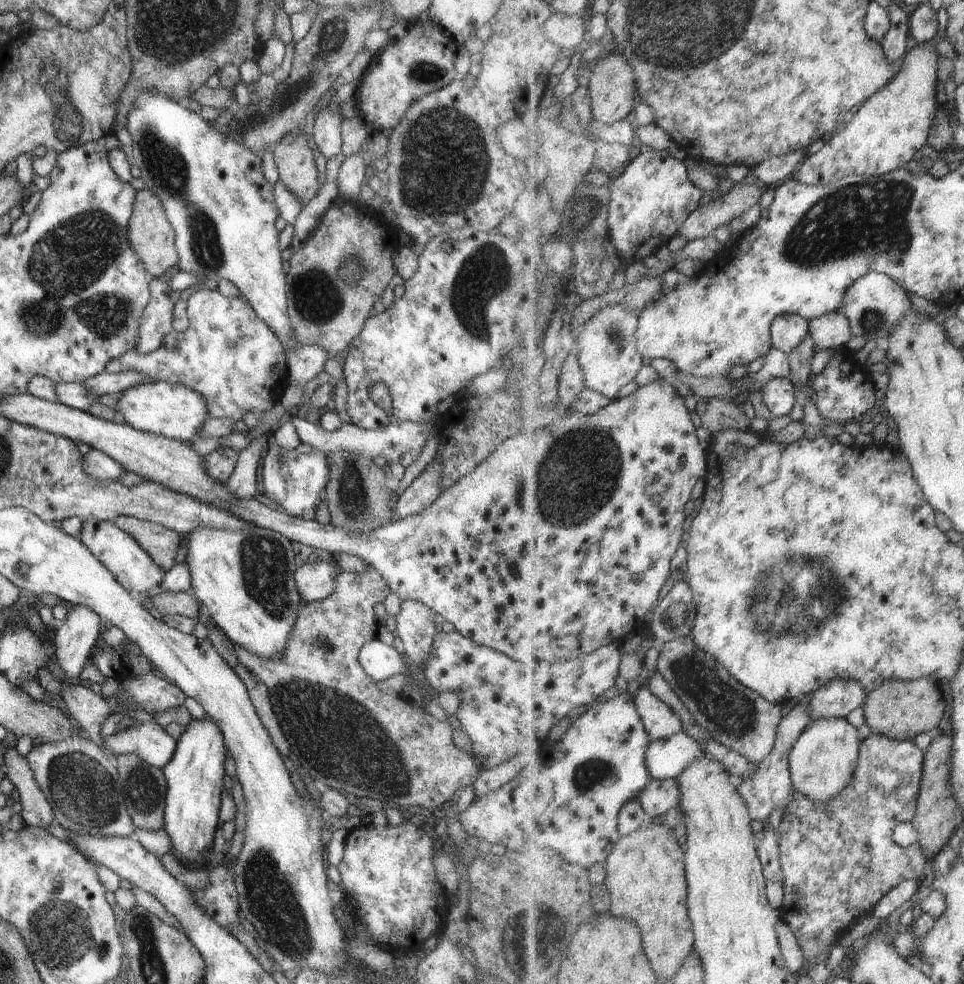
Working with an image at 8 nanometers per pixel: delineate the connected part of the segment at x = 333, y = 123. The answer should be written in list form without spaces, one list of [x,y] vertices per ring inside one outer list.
[[[323,106],[323,110],[319,110],[313,120],[313,143],[325,160],[340,153],[339,124],[342,119],[339,116],[339,111],[338,108],[329,110]]]

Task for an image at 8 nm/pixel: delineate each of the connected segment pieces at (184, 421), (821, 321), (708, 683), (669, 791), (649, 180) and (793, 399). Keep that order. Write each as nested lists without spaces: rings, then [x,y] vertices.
[[[167,381],[143,382],[122,390],[116,396],[113,409],[118,421],[125,422],[138,431],[188,442],[198,433],[205,417],[209,417],[200,394],[185,385]]]
[[[839,311],[810,321],[809,334],[814,338],[819,349],[835,350],[846,347],[851,340],[852,324]]]
[[[691,635],[660,644],[660,646],[657,670],[689,710],[692,718],[711,734],[711,738],[736,750],[738,753],[744,754],[750,761],[758,765],[763,762],[775,746],[778,728],[784,717],[781,714],[781,706],[770,703],[757,691],[751,690],[742,682],[739,682],[726,666],[717,662],[713,655],[705,652]]]
[[[652,779],[638,800],[651,818],[663,817],[681,802],[681,789],[677,779]]]
[[[652,149],[650,152],[641,153],[632,160],[620,176],[611,179],[609,184],[610,204],[608,209],[608,230],[611,243],[616,249],[616,254],[622,262],[629,265],[633,262],[643,261],[648,256],[655,255],[663,246],[668,247],[669,242],[679,235],[689,216],[700,208],[708,195],[699,190],[689,180],[689,170],[682,160],[673,158],[667,150]]]
[[[779,377],[761,384],[764,404],[773,416],[787,416],[801,402],[796,386],[788,377]]]

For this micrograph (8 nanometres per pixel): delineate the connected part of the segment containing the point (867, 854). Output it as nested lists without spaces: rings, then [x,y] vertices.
[[[874,732],[861,740],[856,773],[848,788],[835,800],[813,802],[794,788],[778,829],[784,872],[784,903],[780,911],[781,920],[794,930],[807,963],[817,960],[825,952],[831,952],[844,932],[872,914],[881,898],[897,884],[903,880],[915,880],[920,884],[928,880],[930,860],[919,842],[903,848],[893,842],[895,826],[911,822],[916,817],[924,755],[924,750],[914,740],[900,741]]]

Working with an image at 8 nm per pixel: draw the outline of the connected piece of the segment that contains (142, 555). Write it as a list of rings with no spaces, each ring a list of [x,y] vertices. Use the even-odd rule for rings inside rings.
[[[95,517],[86,518],[82,521],[78,539],[86,546],[91,554],[99,561],[113,578],[125,590],[137,595],[139,592],[158,591],[163,571],[153,562],[153,559],[113,521],[97,521]]]

